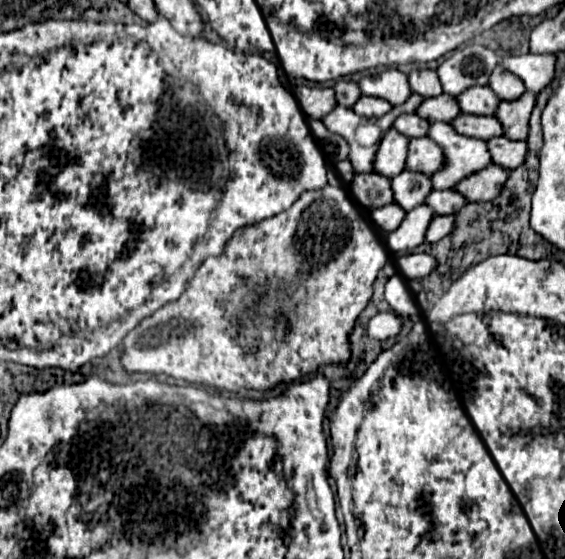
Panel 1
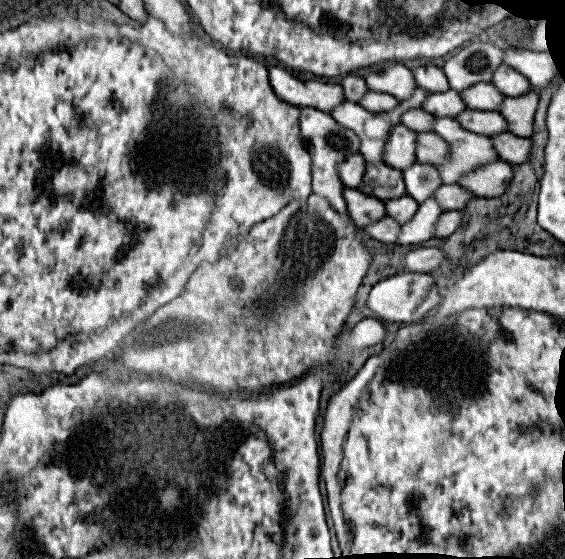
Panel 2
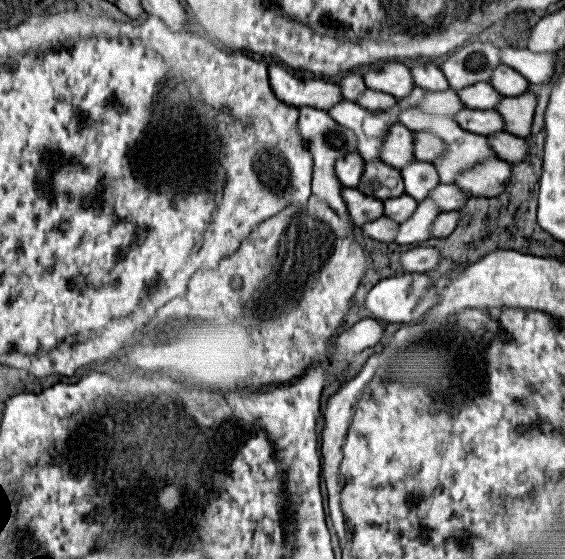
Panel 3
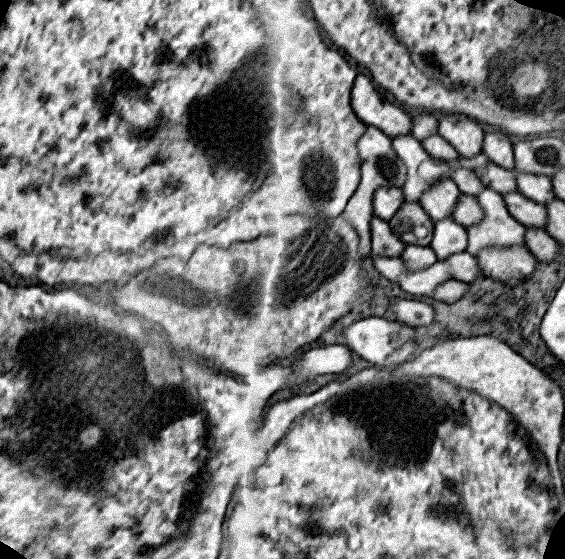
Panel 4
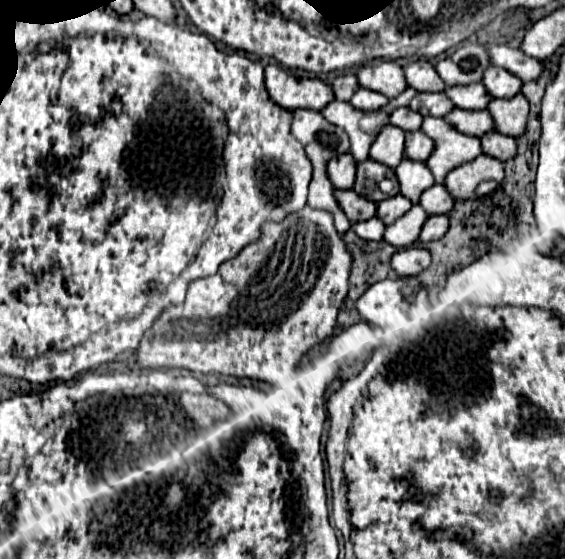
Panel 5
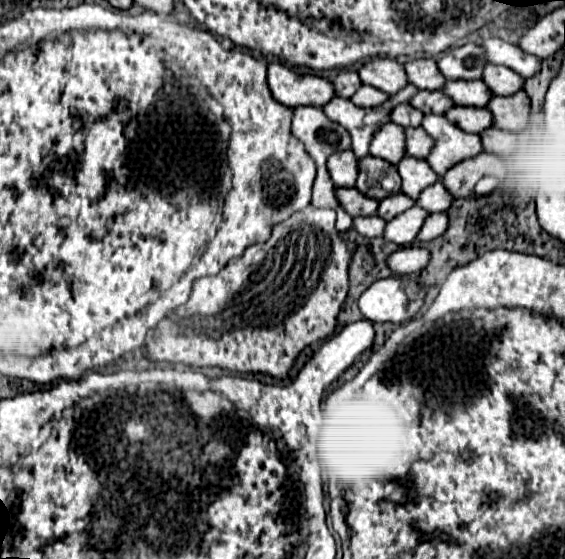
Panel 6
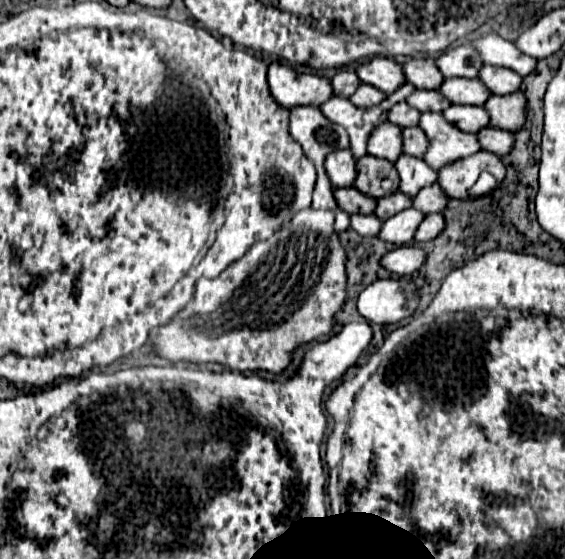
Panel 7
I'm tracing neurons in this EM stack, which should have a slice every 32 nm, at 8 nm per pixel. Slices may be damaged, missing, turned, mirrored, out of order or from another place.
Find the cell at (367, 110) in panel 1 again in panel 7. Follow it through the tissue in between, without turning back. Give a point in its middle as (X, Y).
(367, 97)

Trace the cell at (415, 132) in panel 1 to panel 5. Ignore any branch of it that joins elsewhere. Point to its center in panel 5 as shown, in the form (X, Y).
(410, 121)

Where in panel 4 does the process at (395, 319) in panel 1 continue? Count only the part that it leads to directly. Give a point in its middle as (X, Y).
(323, 361)

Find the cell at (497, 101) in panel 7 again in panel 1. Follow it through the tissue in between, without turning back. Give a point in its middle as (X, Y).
(514, 115)

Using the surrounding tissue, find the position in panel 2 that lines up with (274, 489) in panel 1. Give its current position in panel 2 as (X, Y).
(266, 493)

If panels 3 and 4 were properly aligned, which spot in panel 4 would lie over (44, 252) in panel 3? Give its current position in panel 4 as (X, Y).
(76, 160)

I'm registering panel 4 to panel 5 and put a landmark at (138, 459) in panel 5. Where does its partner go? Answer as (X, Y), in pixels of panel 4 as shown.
(80, 385)

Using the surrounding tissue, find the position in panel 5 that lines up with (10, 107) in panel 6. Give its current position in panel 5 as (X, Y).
(7, 109)

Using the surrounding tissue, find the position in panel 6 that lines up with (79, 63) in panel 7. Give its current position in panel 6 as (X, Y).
(79, 63)

